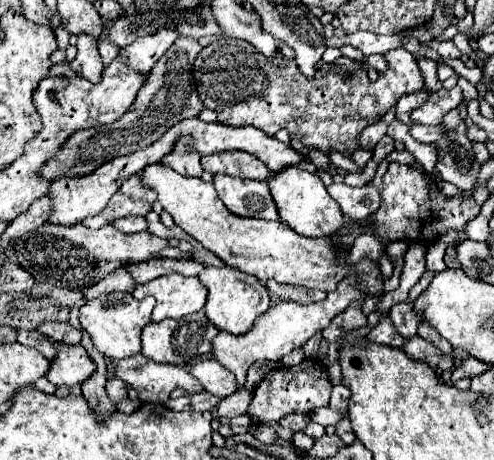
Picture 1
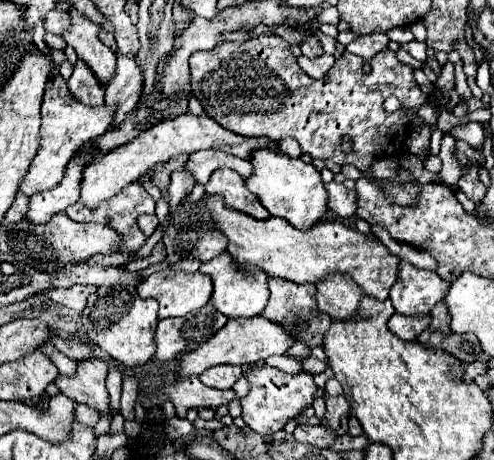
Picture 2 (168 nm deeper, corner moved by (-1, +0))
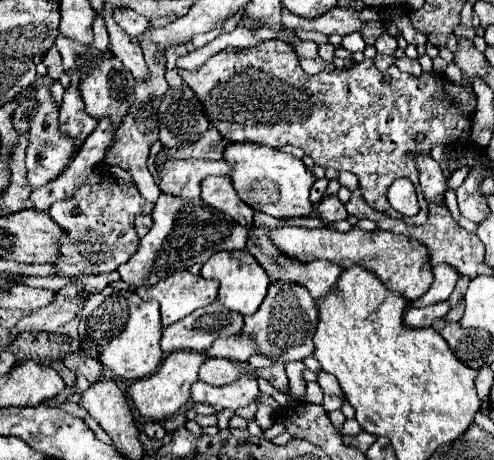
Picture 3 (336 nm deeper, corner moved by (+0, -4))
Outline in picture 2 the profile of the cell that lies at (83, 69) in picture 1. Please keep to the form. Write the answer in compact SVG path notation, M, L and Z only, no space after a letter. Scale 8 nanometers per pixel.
M78 60L74 64L74 72L68 80L70 92L84 104L100 106L104 104L104 84L94 76L94 72L88 68L84 60Z

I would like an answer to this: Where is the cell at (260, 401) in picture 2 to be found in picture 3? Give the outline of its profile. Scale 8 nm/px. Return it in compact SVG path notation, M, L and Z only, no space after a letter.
M259 404L259 410L255 414L255 422L259 424L261 430L267 430L273 424L273 410L265 404Z

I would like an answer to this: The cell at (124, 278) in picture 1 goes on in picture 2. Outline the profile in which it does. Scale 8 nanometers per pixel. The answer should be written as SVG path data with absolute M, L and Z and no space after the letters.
M72 286L72 288L52 288L44 294L54 300L56 304L64 304L68 308L74 308L76 312L82 312L86 306L86 300L90 294L94 294L96 286Z

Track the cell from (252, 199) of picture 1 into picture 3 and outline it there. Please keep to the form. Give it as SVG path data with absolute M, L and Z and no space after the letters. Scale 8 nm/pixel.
M207 176L205 180L201 180L201 200L233 216L233 220L241 226L251 226L253 222L253 210L245 202L241 202L235 188L231 186L229 176Z

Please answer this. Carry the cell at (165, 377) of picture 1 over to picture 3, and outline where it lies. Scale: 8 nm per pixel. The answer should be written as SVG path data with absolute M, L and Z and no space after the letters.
M243 376L241 380L223 386L211 386L205 382L195 382L191 386L191 400L209 404L215 410L225 410L225 408L237 410L241 406L251 404L257 396L259 396L259 388L253 376Z

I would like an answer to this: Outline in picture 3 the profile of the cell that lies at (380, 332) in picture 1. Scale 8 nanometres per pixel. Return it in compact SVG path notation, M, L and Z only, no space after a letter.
M447 302L423 306L423 308L407 308L405 312L405 324L411 328L429 328L435 320L443 318L449 312Z

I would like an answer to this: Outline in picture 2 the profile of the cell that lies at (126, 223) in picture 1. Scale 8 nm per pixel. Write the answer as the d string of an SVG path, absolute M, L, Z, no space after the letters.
M152 214L152 216L140 216L138 218L138 226L140 226L140 230L146 234L146 236L152 236L154 234L154 230L156 230L156 226L158 226L158 218Z

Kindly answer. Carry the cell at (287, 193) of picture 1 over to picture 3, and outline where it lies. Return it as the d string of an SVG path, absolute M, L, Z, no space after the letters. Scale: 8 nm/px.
M231 142L223 152L223 160L227 160L227 164L233 168L229 178L237 190L237 196L255 212L263 212L273 218L295 218L311 214L309 190L315 178L299 158L281 150L273 150L269 146Z

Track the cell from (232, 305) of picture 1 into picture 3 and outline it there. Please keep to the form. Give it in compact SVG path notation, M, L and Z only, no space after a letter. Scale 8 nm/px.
M233 250L233 252L213 254L201 266L201 276L219 280L219 284L221 284L219 286L219 302L225 308L235 310L243 316L249 316L249 314L257 312L257 308L261 306L261 302L265 298L265 292L269 288L269 276L265 274L265 270L259 266L259 262L247 250Z

